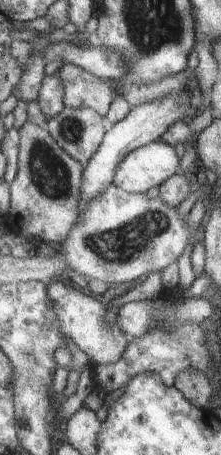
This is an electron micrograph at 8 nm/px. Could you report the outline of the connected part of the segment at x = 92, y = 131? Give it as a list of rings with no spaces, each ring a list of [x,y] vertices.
[[[64,109],[46,123],[54,141],[78,163],[90,161],[106,137],[108,125],[94,109]]]

